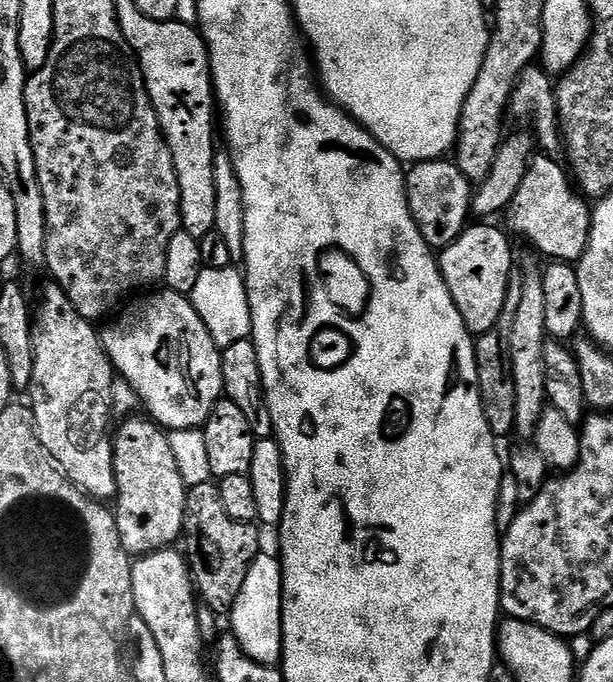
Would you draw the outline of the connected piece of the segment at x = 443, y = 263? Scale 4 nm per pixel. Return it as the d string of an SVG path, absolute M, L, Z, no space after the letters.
M476 223L465 228L464 233L449 248L439 253L438 259L440 273L450 290L450 298L454 298L454 306L458 306L458 314L462 314L469 332L483 334L493 331L499 325L496 323L504 312L504 303L508 300L508 275L512 272L512 248L508 245L507 238L498 229L488 225L491 223Z

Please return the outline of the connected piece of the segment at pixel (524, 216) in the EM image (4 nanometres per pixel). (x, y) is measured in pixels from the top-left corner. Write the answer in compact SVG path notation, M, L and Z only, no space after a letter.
M540 154L528 165L526 178L522 178L522 186L518 186L518 194L512 199L512 207L507 213L512 228L520 236L525 236L544 256L552 256L556 262L576 262L583 256L588 245L588 235L592 229L592 213L587 199L574 187L565 165L560 164L548 154Z

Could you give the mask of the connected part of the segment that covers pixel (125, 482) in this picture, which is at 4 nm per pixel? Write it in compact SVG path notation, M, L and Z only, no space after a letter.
M127 417L115 432L112 454L116 525L122 546L133 558L171 549L176 544L175 540L183 537L187 491L165 429L149 417L138 417Z

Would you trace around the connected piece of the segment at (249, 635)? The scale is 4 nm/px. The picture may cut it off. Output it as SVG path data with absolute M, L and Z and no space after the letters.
M258 554L248 568L246 578L242 582L242 590L234 602L230 619L232 619L231 635L235 636L238 646L254 662L259 664L281 663L284 654L282 642L282 570L280 561L275 555Z

